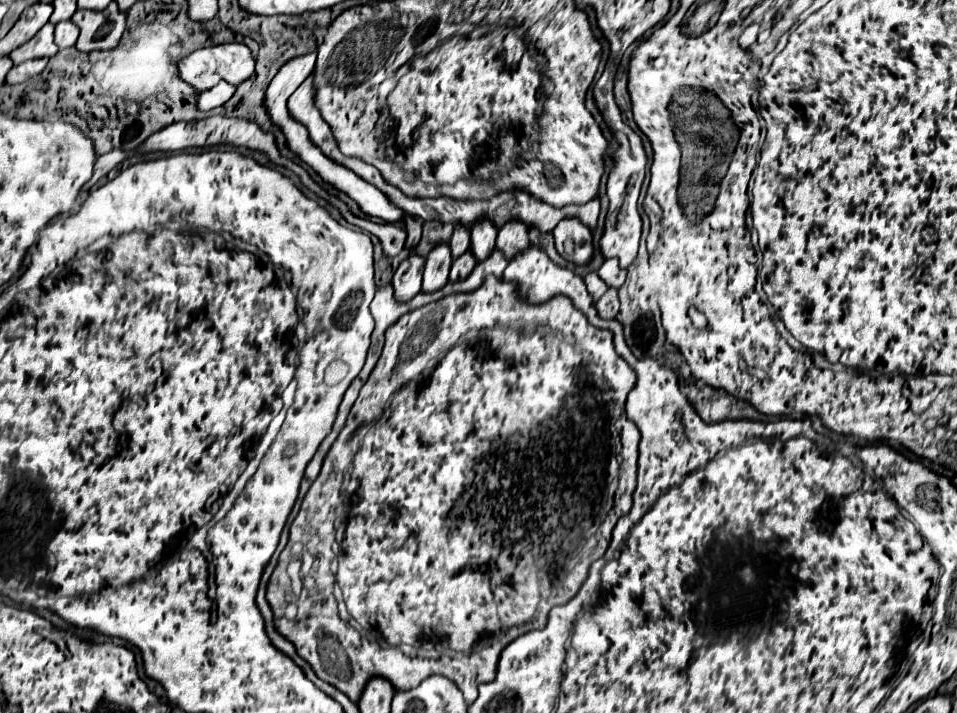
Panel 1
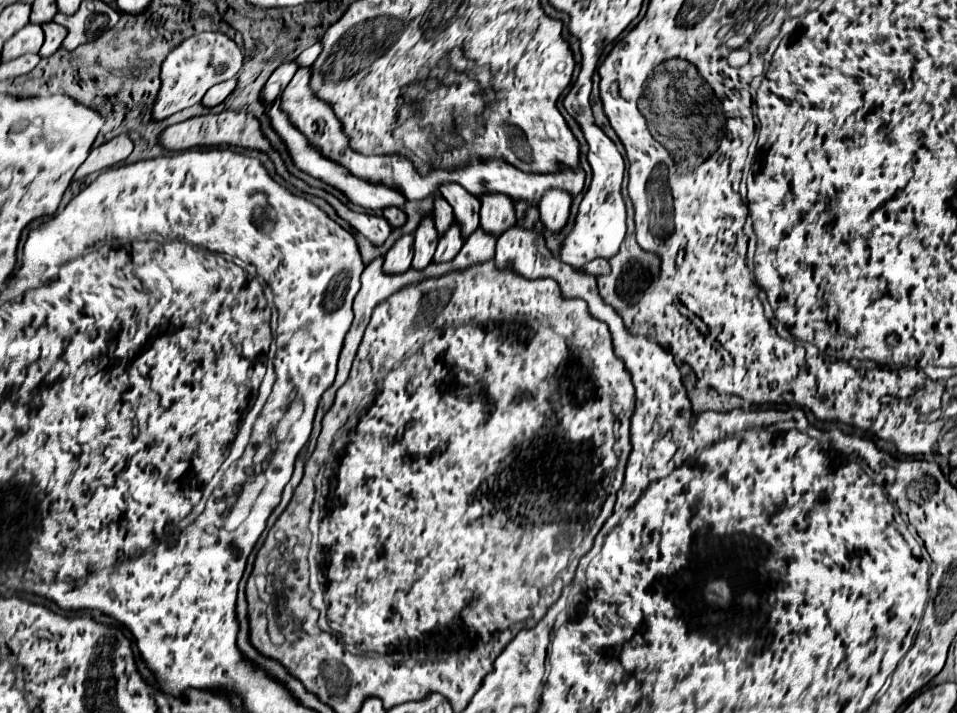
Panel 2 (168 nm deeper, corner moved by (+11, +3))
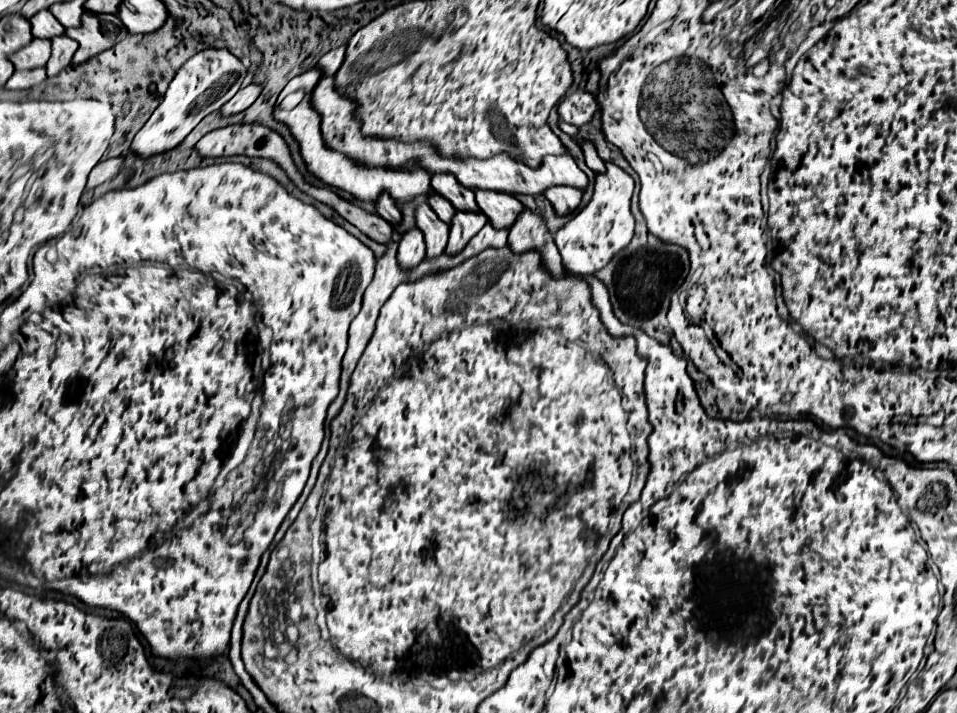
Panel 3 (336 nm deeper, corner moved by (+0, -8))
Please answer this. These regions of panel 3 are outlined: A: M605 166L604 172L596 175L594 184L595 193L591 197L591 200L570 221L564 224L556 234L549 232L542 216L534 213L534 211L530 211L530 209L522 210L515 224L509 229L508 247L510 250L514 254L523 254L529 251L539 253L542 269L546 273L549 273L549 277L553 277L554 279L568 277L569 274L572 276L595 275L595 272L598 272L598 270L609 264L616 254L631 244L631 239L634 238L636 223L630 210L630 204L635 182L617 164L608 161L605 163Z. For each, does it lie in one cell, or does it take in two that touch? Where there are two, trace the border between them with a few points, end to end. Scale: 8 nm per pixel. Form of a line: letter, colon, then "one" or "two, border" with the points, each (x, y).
A: two, border (554, 234), (553, 242), (561, 258), (562, 266), (569, 273)

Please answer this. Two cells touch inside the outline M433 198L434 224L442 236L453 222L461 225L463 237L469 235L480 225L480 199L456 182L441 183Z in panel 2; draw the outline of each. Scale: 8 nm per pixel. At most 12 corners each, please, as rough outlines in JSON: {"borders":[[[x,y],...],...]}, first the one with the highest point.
{"borders":[[[456,182],[438,194],[450,204],[463,237],[480,225],[481,203]],[[435,194],[434,224],[442,236],[455,222],[450,204]]]}

